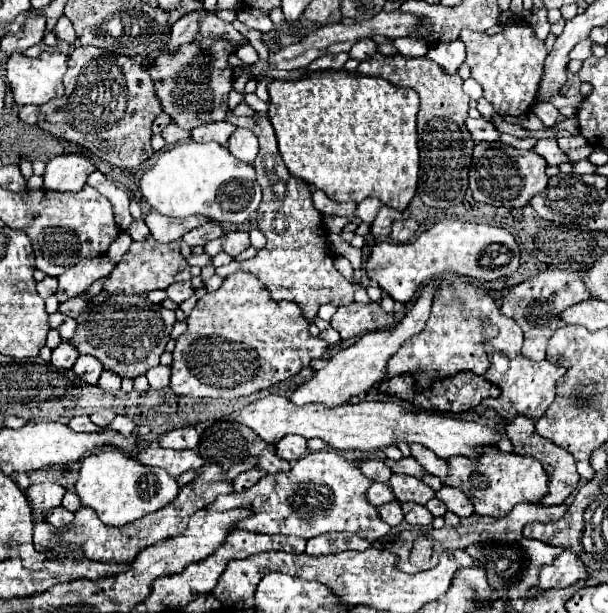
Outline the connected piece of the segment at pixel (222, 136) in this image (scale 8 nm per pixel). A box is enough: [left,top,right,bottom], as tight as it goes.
[190,120,236,144]

